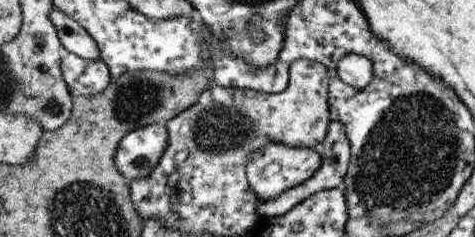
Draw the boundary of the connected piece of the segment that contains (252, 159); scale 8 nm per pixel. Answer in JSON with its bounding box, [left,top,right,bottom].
[245,142,322,203]

